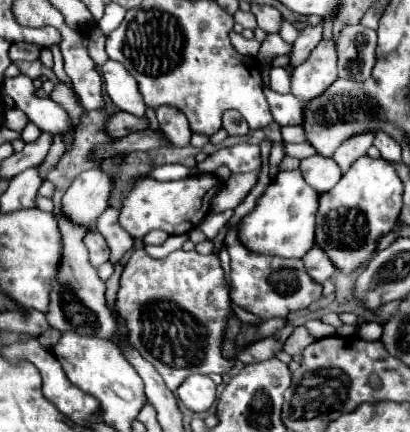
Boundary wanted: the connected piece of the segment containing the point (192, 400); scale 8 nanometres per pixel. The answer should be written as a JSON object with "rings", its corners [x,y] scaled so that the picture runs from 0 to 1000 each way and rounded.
{"rings":[[[461,868],[432,900],[432,919],[441,924],[441,933],[476,951],[476,956],[490,956],[490,951],[505,951],[524,924],[529,924],[529,910],[524,910],[524,887],[515,882],[515,873],[505,868]]]}

